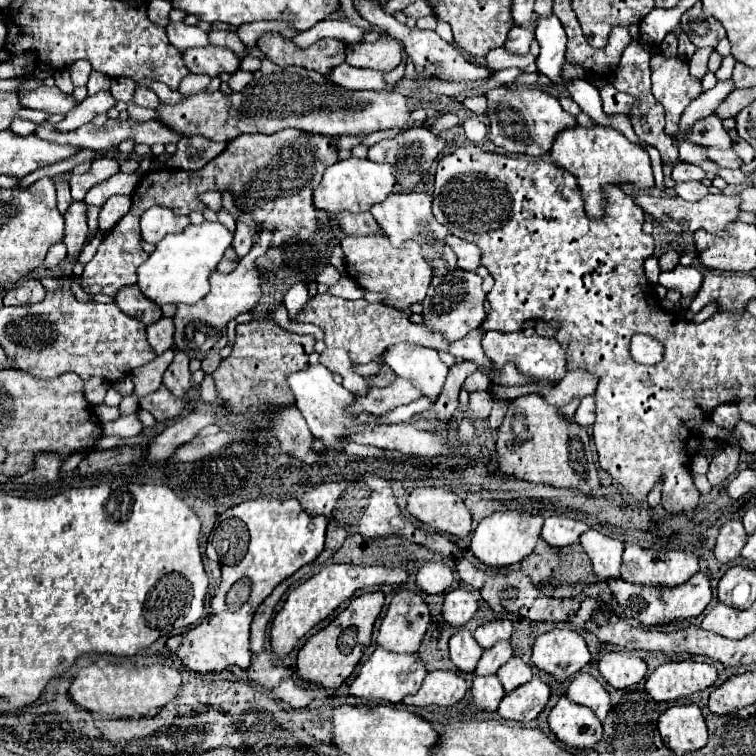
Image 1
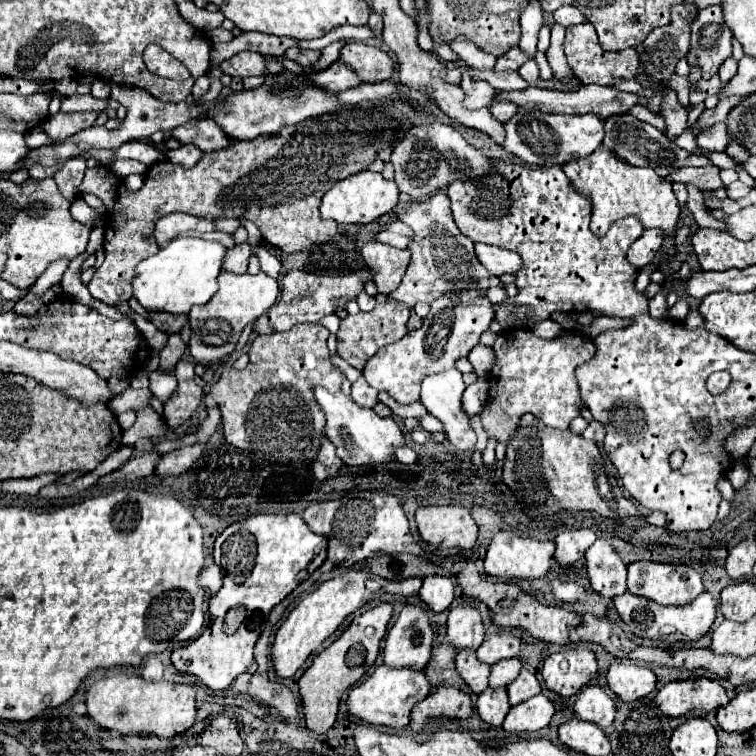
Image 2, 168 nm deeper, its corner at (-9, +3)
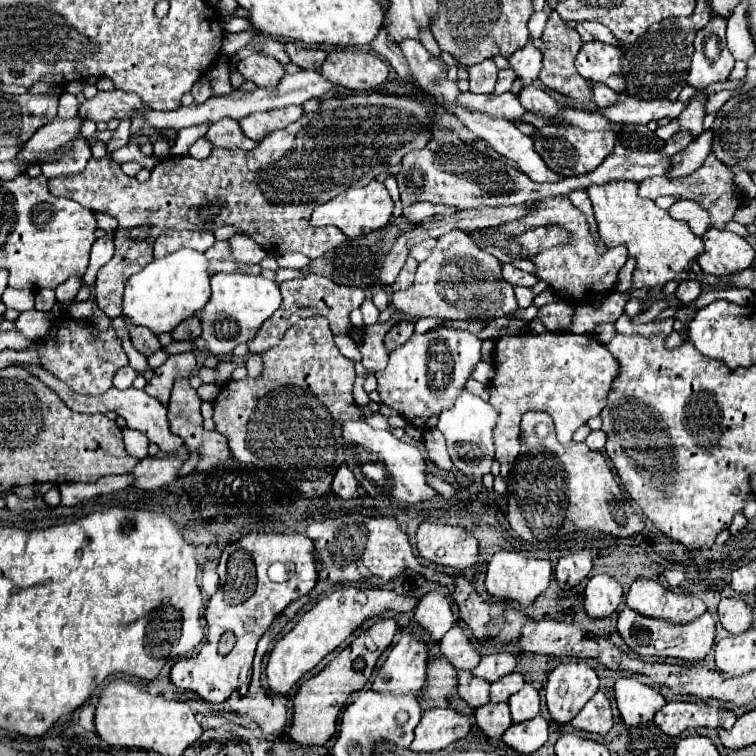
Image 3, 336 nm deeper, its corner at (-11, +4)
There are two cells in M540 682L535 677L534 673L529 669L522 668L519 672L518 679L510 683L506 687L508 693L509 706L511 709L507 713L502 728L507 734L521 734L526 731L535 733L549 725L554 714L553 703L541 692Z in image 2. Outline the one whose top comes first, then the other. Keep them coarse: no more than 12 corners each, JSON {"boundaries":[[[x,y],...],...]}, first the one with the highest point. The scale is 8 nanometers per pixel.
{"boundaries":[[[522,668],[506,687],[509,706],[540,695],[540,682]],[[543,693],[511,707],[507,734],[535,733],[549,725],[553,703]]]}

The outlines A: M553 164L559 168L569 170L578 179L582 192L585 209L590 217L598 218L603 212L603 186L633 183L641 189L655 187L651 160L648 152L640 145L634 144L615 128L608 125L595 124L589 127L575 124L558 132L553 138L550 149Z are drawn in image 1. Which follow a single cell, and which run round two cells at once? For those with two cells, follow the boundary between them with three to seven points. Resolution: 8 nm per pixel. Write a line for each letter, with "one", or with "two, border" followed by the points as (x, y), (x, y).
A: one

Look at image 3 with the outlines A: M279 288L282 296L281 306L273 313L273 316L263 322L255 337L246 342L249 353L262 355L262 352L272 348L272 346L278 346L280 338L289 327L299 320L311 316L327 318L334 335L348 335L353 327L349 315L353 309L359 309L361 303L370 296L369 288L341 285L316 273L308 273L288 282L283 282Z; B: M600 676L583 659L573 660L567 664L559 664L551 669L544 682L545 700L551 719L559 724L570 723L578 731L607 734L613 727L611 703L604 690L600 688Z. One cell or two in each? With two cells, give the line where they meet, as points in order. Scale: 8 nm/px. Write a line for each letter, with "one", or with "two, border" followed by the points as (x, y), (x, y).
A: one
B: two, border (599, 689), (582, 706), (570, 722)

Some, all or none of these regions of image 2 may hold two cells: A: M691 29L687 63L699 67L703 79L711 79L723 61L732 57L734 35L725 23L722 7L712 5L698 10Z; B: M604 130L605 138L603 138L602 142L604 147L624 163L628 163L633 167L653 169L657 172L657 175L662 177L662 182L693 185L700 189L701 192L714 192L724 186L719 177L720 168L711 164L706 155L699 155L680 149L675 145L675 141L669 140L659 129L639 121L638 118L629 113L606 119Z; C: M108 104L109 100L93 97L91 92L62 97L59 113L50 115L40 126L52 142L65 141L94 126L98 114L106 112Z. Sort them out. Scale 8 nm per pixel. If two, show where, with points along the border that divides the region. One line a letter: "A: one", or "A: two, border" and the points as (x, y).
A: one
B: two, border (710, 164), (681, 166), (675, 168), (662, 178)
C: two, border (59, 110), (73, 113), (94, 111), (97, 114)

